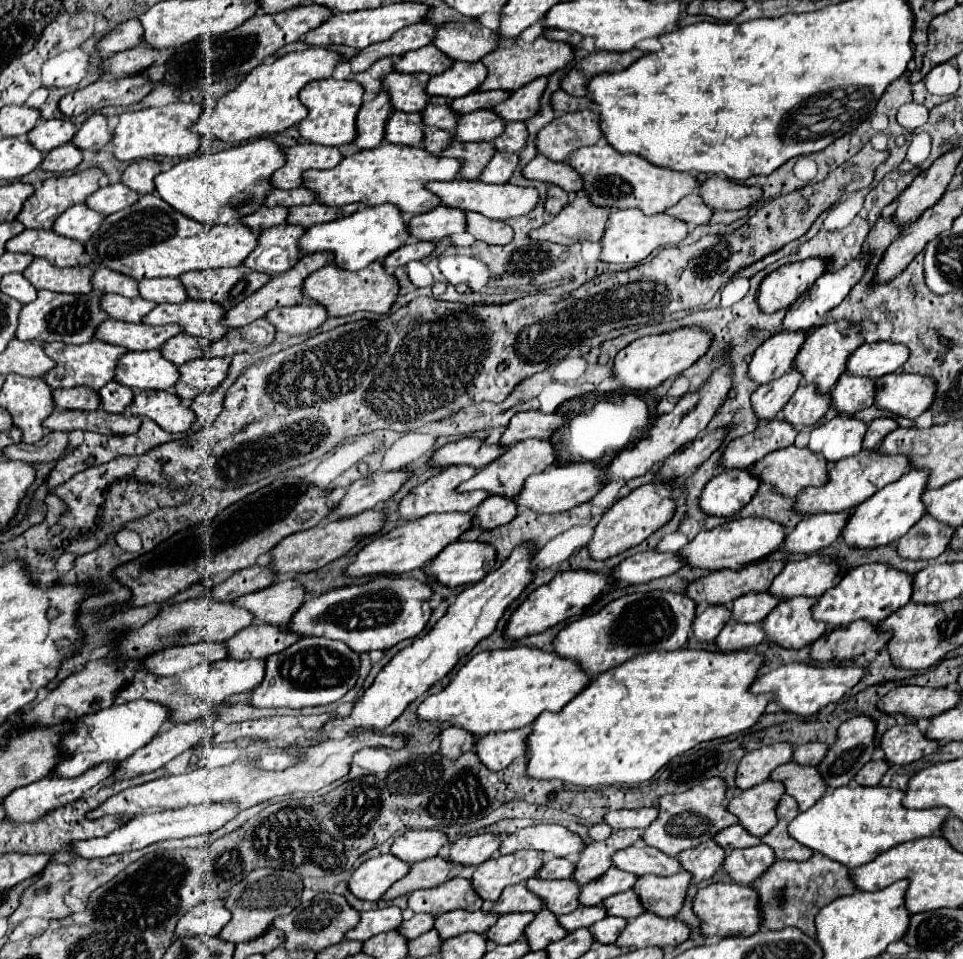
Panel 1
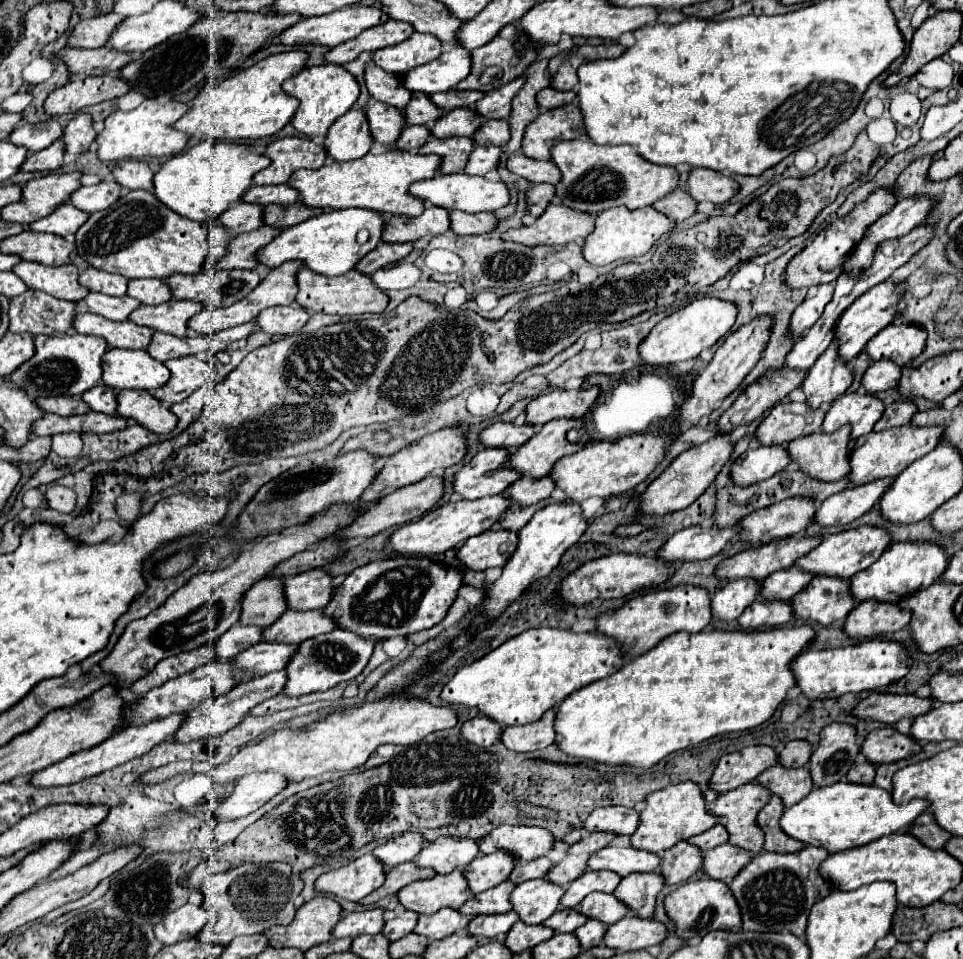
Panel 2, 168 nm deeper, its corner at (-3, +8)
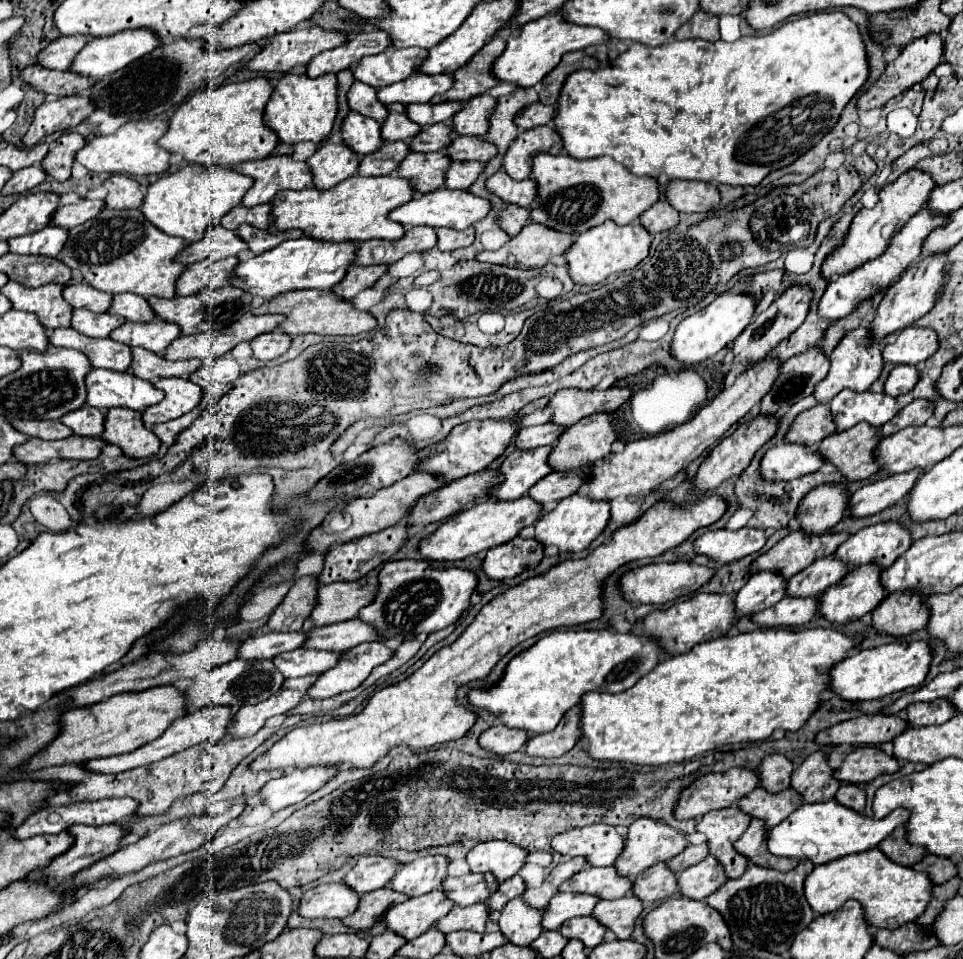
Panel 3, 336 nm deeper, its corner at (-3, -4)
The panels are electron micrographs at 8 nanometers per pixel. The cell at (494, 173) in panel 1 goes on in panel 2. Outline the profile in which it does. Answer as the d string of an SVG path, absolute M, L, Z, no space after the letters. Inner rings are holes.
M476 146L472 156L468 158L468 164L466 164L464 172L474 174L474 176L484 176L486 172L498 168L500 156L502 156L502 148L496 148L496 146Z

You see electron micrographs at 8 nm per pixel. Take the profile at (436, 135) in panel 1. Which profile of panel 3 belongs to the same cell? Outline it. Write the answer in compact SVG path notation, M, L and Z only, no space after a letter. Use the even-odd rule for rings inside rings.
M406 142L382 144L376 152L360 158L358 176L386 176L386 174L392 174L408 152L410 152L410 148L408 148Z

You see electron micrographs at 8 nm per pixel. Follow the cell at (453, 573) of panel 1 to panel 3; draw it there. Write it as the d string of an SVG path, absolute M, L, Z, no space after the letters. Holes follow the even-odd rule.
M514 538L486 552L484 572L492 580L514 578L528 568L536 568L542 556L544 556L544 546L538 540Z

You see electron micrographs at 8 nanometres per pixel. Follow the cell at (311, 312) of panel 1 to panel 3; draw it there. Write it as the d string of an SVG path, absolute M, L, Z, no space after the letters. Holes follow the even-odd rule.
M274 330L256 336L256 340L252 340L250 346L252 346L252 358L268 362L282 356L290 348L290 336L284 336L284 332Z

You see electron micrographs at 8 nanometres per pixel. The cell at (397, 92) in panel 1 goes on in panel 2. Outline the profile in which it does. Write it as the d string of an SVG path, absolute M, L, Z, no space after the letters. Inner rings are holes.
M376 64L366 66L366 86L368 86L368 92L372 98L376 98L384 104L396 106L400 110L404 110L408 100L412 98L412 92L404 86L402 76L384 72Z

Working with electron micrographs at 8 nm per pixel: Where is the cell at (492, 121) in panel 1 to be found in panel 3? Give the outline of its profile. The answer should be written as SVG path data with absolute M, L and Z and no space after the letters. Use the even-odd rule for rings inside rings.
M432 124L428 128L422 128L410 142L412 152L438 152L448 146L448 138L452 134L452 128L448 124Z

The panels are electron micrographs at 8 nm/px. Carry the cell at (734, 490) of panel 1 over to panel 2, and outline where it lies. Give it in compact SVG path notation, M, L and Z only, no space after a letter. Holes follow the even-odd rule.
M752 446L732 464L730 480L736 486L746 488L768 480L786 464L790 464L790 460L788 452L784 452L784 446Z

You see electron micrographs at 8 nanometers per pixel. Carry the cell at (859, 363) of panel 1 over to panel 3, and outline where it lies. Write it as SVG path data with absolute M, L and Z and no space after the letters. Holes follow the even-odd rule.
M908 326L884 348L884 360L894 364L920 364L938 350L938 334L932 328Z

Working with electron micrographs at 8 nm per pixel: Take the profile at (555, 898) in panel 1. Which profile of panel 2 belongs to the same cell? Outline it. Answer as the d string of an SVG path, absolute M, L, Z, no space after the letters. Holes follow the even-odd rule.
M536 878L522 882L512 892L512 910L520 914L520 920L526 924L542 924L560 908L560 898L564 888L552 884L546 878Z

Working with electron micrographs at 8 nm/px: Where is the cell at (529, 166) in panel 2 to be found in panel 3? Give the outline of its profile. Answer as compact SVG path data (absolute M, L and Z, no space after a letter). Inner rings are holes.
M502 170L486 180L486 188L488 192L500 196L506 204L516 204L522 208L526 208L532 202L532 196L536 196L536 184L532 184L532 180L516 182Z

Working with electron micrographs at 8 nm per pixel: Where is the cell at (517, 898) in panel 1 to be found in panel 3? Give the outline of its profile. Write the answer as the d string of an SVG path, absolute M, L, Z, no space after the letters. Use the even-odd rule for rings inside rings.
M472 904L468 908L454 906L444 918L436 922L436 930L442 934L456 932L456 930L472 930L472 932L484 932L484 926L488 922L488 908L484 904Z

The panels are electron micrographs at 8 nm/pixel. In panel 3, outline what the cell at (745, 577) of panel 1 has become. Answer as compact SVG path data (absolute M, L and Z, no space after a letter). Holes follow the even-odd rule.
M804 530L790 532L770 550L760 555L749 568L754 574L762 570L782 572L788 580L794 574L808 568L816 558L830 556L838 550L842 542L848 540L848 532L834 532L834 534L808 534Z

